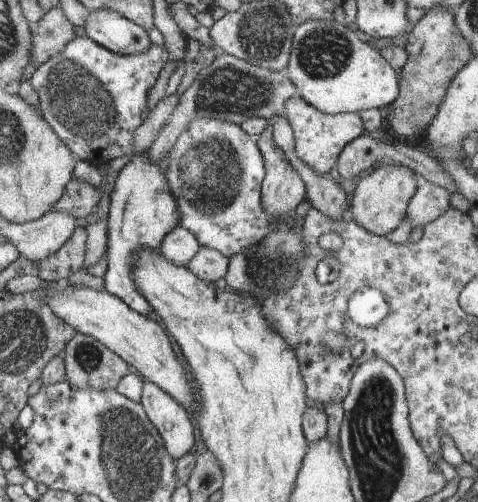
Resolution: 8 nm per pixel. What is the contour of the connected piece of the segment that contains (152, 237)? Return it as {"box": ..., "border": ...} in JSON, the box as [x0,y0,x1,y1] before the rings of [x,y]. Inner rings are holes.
{"box":[104,154,181,316],"border":[[[137,154],[122,168],[111,192],[110,213],[108,216],[108,243],[106,244],[109,268],[104,277],[105,290],[119,296],[130,308],[148,316],[155,311],[153,304],[135,284],[135,256],[143,250],[159,251],[163,240],[181,225],[178,202],[170,188],[166,172],[145,154]]]}

